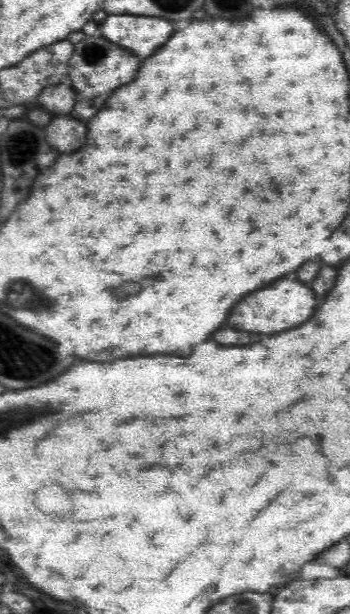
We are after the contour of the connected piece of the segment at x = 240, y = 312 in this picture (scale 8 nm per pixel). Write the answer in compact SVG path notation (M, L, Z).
M279 279L271 287L255 291L253 295L247 295L241 303L237 303L237 307L233 307L233 313L227 319L227 325L237 331L277 333L277 331L285 331L285 329L305 323L309 317L313 317L315 307L317 307L315 293L307 285L299 281Z

